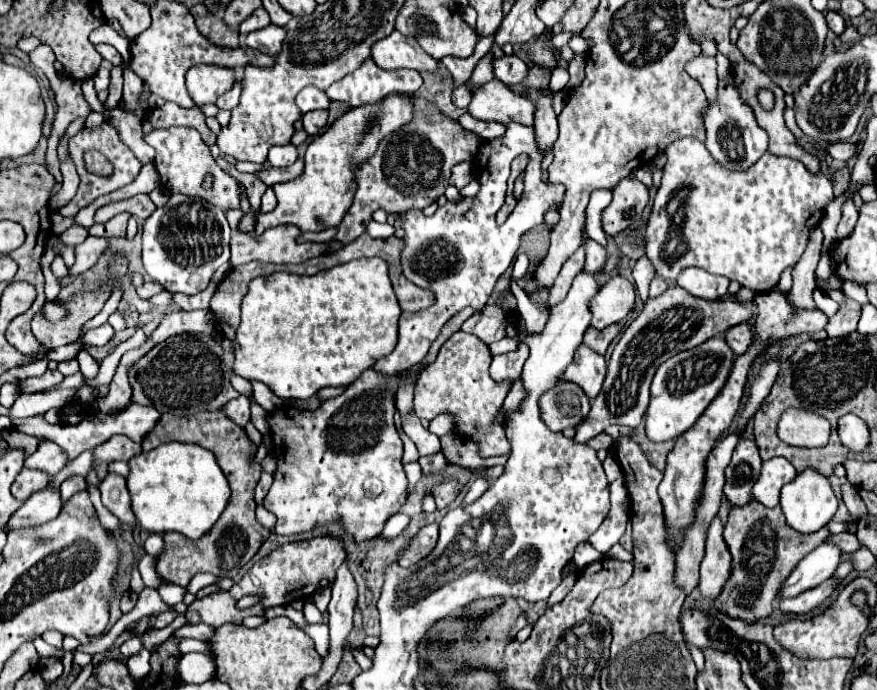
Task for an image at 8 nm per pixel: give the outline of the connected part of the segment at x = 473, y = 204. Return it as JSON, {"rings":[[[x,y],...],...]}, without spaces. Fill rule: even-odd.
{"rings":[[[508,124],[504,136],[488,142],[484,140],[478,148],[474,170],[480,182],[480,190],[474,198],[446,202],[432,216],[424,216],[422,210],[408,210],[398,214],[404,228],[404,250],[400,254],[402,274],[412,284],[434,292],[436,300],[426,310],[400,316],[398,344],[388,356],[376,360],[376,372],[384,376],[406,372],[426,356],[430,344],[436,340],[440,328],[450,316],[466,306],[472,306],[474,312],[484,310],[496,280],[508,270],[518,252],[522,232],[530,232],[532,228],[540,226],[544,222],[544,212],[554,202],[562,202],[564,188],[560,188],[560,184],[556,186],[542,182],[543,157],[534,138],[533,126]],[[518,154],[528,154],[529,157],[528,176],[524,176],[524,192],[516,204],[516,210],[502,226],[498,226],[496,212],[504,204],[510,164]]]}

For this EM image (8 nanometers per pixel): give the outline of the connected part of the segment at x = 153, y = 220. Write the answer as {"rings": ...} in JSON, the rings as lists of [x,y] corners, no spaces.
{"rings":[[[170,194],[166,206],[146,218],[142,234],[144,270],[154,282],[160,282],[168,292],[198,294],[206,290],[212,274],[230,260],[230,226],[224,210],[206,200]]]}

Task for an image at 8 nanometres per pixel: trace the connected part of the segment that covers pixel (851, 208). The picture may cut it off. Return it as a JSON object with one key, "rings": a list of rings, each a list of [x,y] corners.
{"rings":[[[848,198],[844,204],[842,204],[842,220],[838,224],[838,238],[846,238],[852,233],[856,222],[858,220],[859,212],[852,202],[852,198]]]}

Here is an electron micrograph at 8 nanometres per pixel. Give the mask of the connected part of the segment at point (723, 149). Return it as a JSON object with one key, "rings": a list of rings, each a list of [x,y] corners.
{"rings":[[[720,92],[714,100],[708,100],[708,106],[702,112],[706,128],[706,148],[720,164],[732,170],[750,168],[768,148],[768,134],[756,124],[754,110],[740,98],[738,92]]]}

